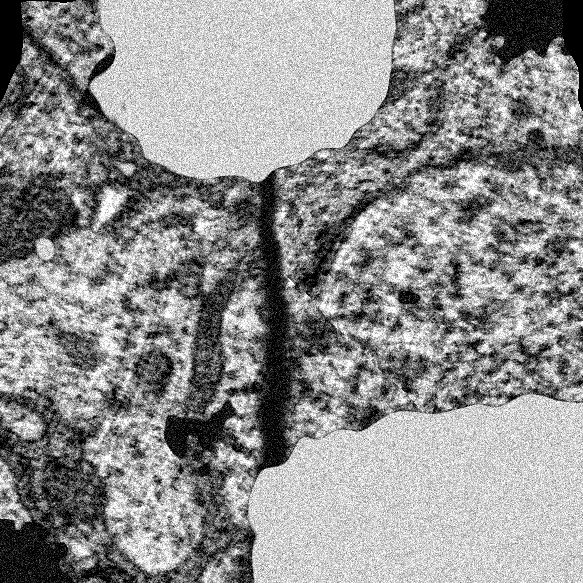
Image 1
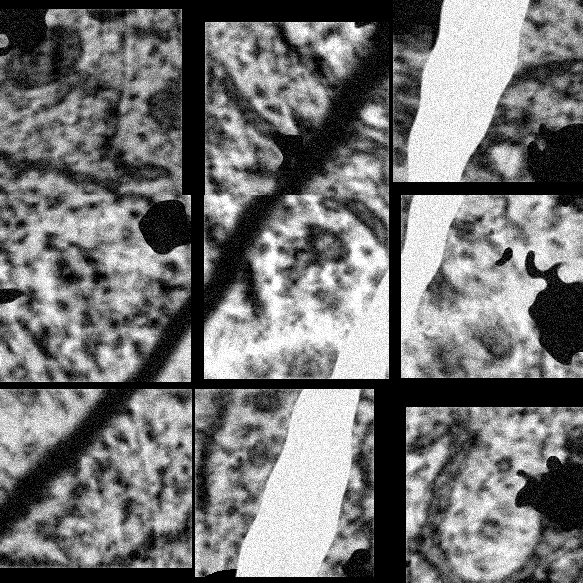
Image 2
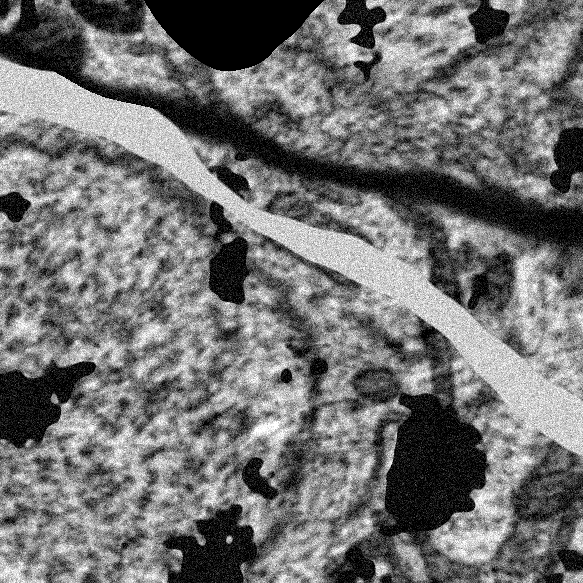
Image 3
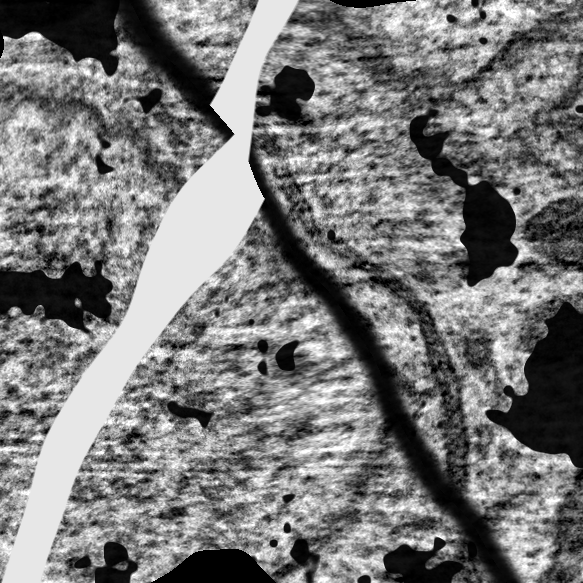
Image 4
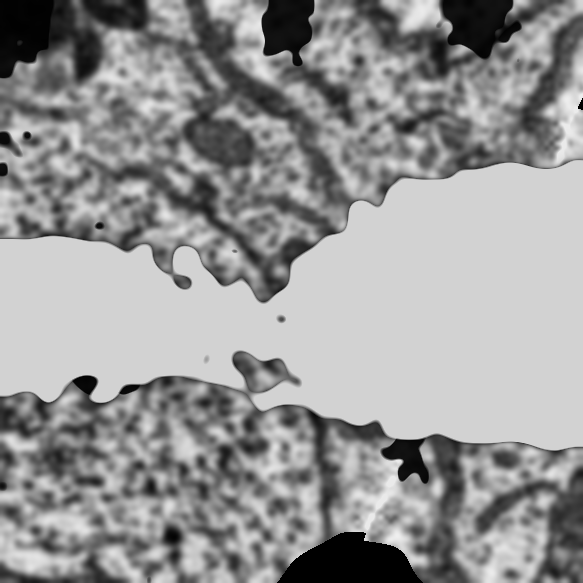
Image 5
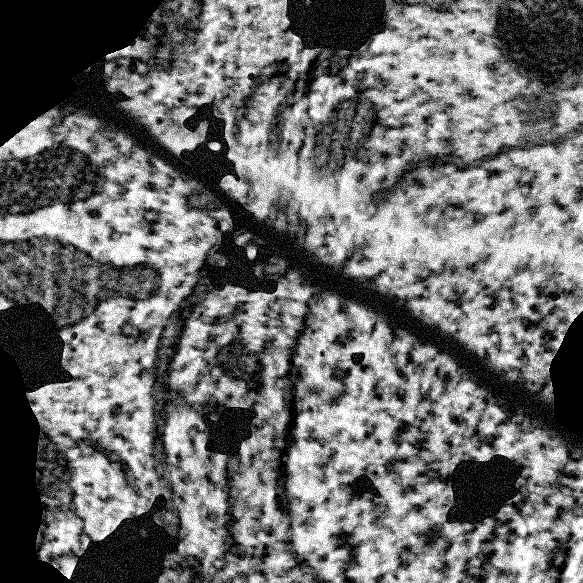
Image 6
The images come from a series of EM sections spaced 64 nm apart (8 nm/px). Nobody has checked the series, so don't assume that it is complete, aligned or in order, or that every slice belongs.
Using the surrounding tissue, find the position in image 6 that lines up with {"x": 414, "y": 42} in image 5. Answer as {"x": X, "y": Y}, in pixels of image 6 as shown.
{"x": 152, "y": 76}

